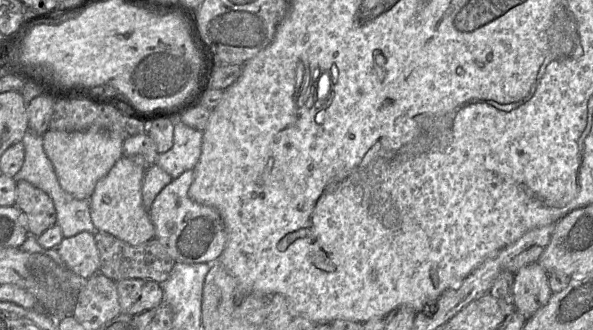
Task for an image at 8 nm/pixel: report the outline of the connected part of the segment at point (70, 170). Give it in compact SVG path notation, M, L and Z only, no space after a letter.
M89 128L82 131L48 129L43 134L43 148L51 161L61 188L76 199L89 200L96 183L123 156L124 139L116 132Z

